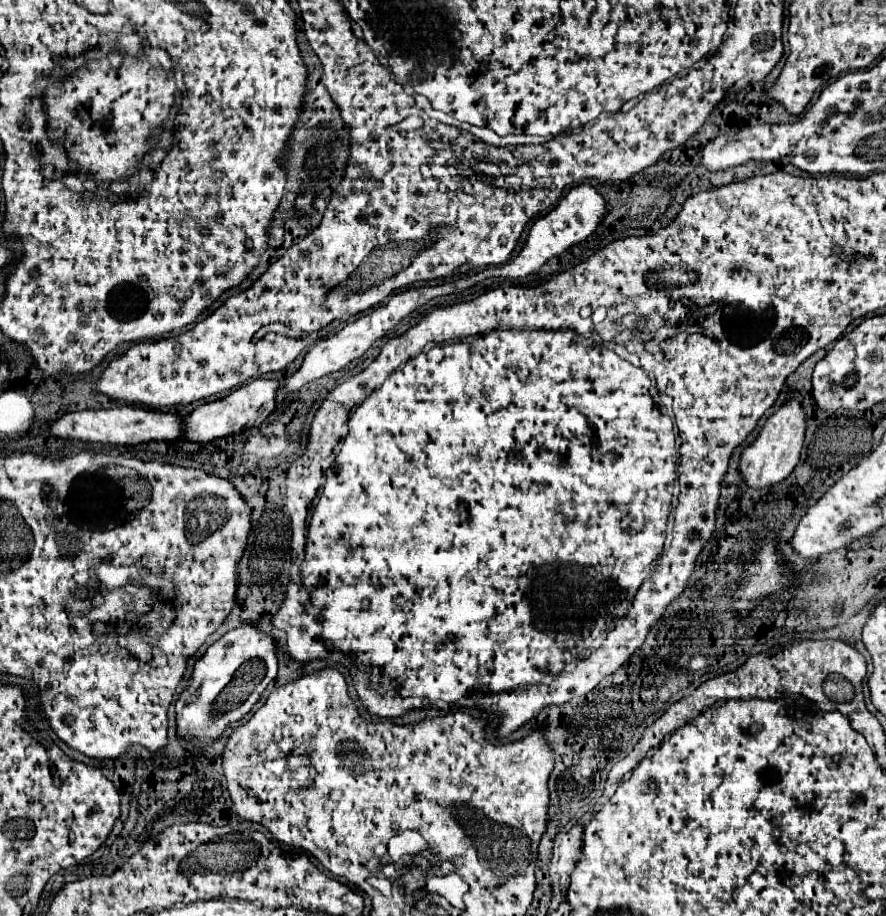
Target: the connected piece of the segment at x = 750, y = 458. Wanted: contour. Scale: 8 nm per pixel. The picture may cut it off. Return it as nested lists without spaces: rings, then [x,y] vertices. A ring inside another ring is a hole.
[[[789,396],[785,404],[767,418],[765,426],[761,428],[759,436],[751,446],[747,446],[741,454],[739,460],[739,470],[751,488],[769,488],[783,478],[787,478],[793,468],[799,462],[801,450],[803,450],[803,440],[805,440],[805,430],[807,430],[807,414],[803,410],[803,404],[799,398]]]

